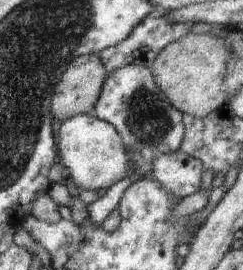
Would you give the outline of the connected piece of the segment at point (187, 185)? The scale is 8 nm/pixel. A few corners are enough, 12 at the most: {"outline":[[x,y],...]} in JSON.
{"outline":[[179,149],[149,176],[182,199],[200,190],[201,162]]}

